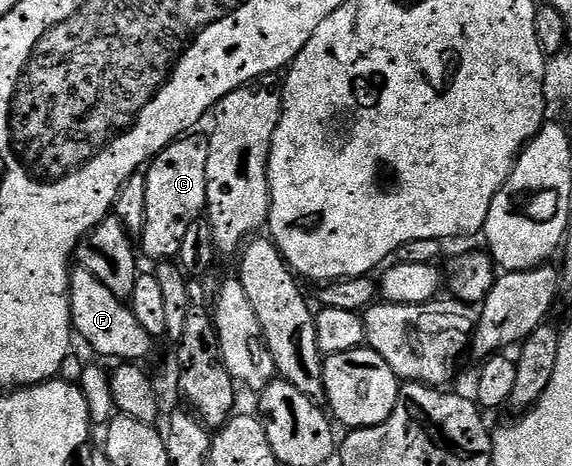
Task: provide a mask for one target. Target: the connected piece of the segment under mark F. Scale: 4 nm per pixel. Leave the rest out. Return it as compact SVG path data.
M82 266L71 269L72 281L70 290L70 306L72 307L72 330L80 336L100 356L111 362L144 362L152 352L154 337L142 330L138 318L134 318L131 307L114 294L110 294L107 286L94 277Z

